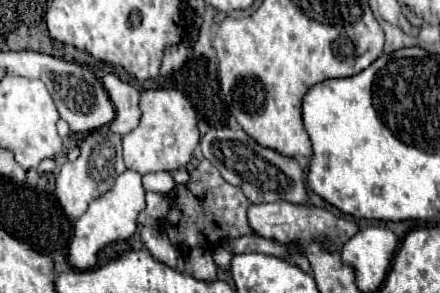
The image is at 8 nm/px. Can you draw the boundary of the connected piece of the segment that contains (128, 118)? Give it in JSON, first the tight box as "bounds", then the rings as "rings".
{"bounds":[101,74,141,134],"rings":[[[103,74],[101,82],[115,106],[115,120],[109,124],[111,132],[117,134],[131,132],[141,120],[141,110],[139,110],[141,90],[119,80],[115,74]]]}

